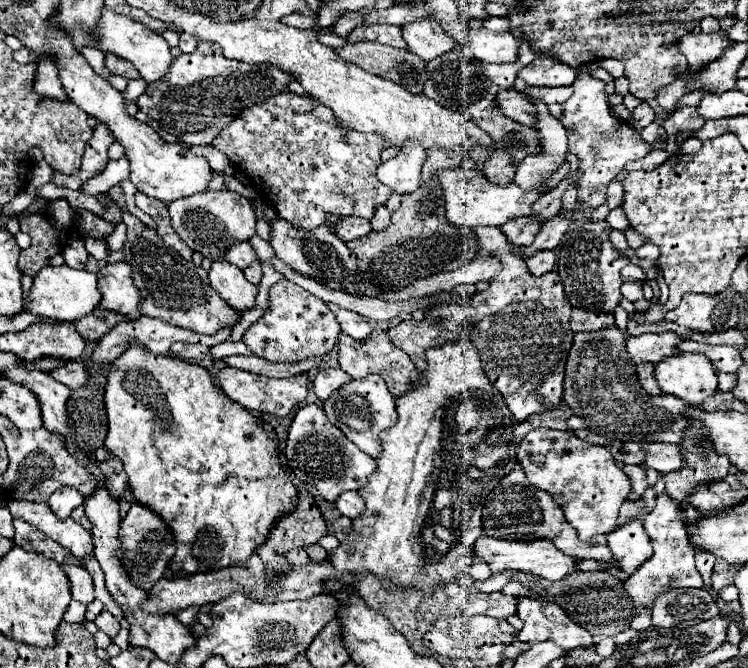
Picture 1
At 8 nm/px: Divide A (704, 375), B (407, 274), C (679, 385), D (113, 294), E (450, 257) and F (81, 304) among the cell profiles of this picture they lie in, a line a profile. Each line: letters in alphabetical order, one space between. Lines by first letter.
A C
B E
D
F

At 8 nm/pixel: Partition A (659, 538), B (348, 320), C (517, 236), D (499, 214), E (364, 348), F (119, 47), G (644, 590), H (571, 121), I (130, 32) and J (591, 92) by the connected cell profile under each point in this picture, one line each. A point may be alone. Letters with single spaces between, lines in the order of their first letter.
A G
B
C
D
E
F I
H J

